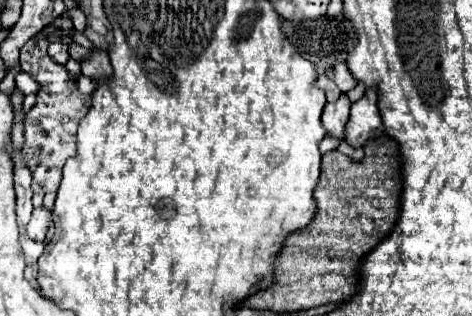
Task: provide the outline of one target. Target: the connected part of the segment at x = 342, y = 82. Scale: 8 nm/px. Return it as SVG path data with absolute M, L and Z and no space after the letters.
M340 62L340 64L336 64L334 68L326 70L326 76L328 76L330 80L334 80L336 86L338 86L342 92L348 92L348 90L352 90L352 88L358 84L358 82L352 78L352 74L348 72L348 66L346 66L344 62Z

